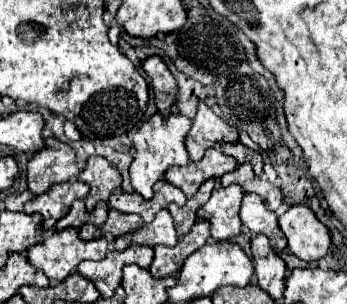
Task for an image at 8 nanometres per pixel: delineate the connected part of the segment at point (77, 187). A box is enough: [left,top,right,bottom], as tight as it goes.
[24,181,88,231]

